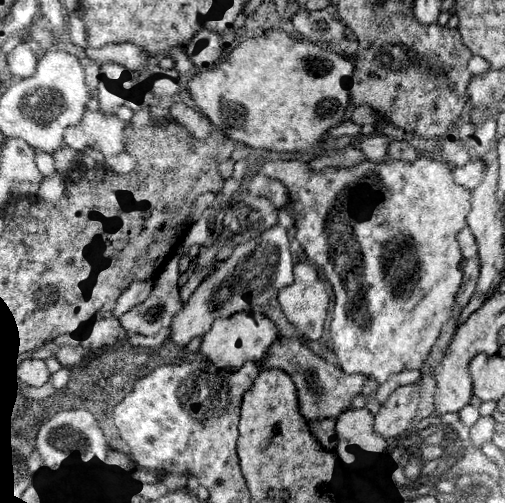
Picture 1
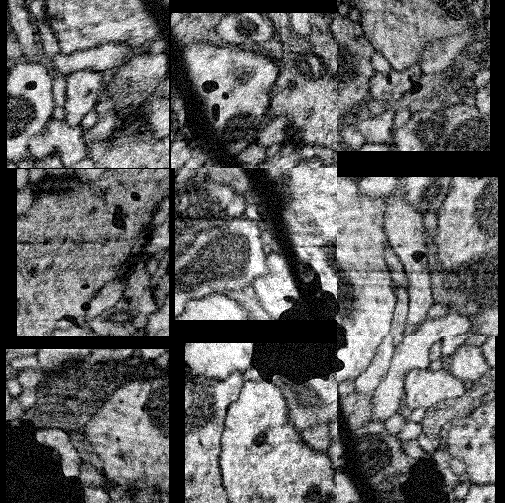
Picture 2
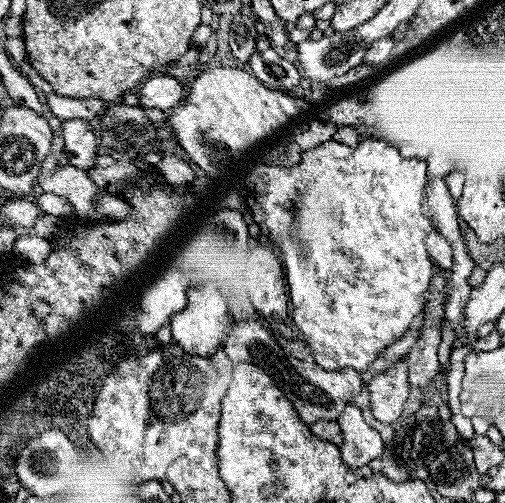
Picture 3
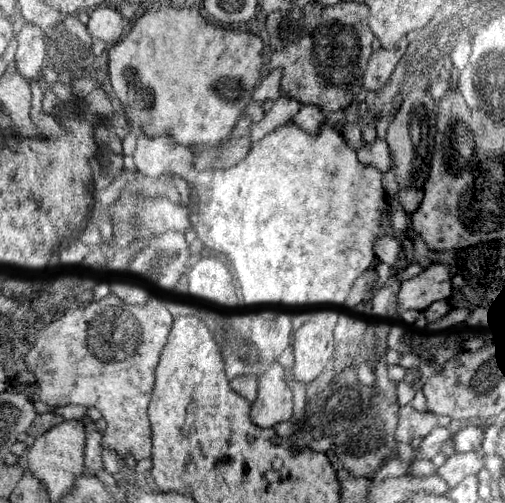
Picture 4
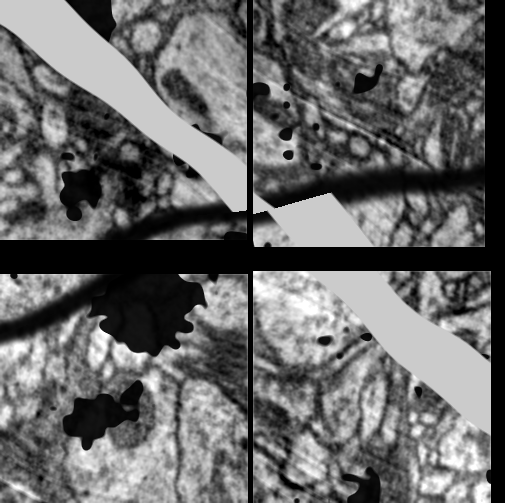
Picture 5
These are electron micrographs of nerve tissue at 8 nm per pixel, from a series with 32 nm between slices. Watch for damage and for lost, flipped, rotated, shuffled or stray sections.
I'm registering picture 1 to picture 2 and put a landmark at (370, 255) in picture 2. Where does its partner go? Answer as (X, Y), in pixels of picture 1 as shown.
(445, 235)

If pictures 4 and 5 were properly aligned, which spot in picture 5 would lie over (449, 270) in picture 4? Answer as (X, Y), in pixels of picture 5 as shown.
(468, 216)

